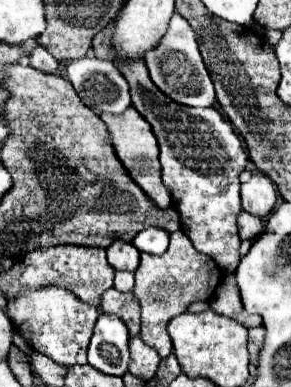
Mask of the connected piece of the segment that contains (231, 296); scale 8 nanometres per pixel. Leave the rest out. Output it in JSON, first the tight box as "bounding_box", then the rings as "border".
{"bounding_box":[210,275,262,329],"border":[[[226,275],[224,281],[218,285],[214,297],[210,299],[210,309],[224,315],[224,317],[230,317],[230,319],[242,323],[248,329],[262,325],[260,315],[250,315],[242,307],[242,301],[240,301],[240,295],[238,295],[238,289],[236,289],[232,275]]]}

